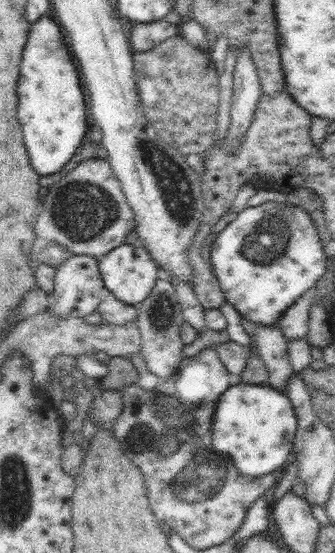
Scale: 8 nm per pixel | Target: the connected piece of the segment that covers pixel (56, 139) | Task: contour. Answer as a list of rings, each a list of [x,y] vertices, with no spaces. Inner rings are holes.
[[[40,18],[38,22],[34,22],[30,26],[30,34],[28,34],[28,42],[24,48],[24,56],[22,56],[22,64],[20,64],[20,80],[18,80],[18,120],[22,124],[24,130],[24,142],[26,142],[26,150],[30,156],[30,162],[34,166],[34,170],[40,176],[46,174],[54,174],[70,162],[72,156],[80,150],[82,138],[86,134],[86,102],[84,102],[84,94],[82,86],[80,86],[80,71],[76,61],[70,57],[70,52],[64,42],[64,33],[62,28],[58,28],[58,24],[54,24],[50,18]]]

